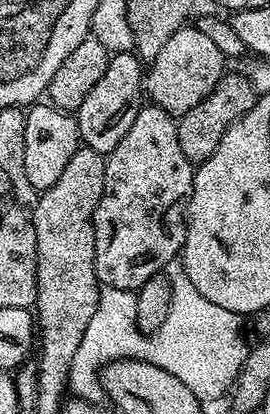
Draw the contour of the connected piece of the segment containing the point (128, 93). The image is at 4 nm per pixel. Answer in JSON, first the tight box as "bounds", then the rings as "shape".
{"bounds":[76,53,144,155],"shape":[[[116,53],[111,56],[108,71],[104,71],[100,83],[88,91],[84,103],[76,110],[78,136],[87,149],[103,155],[109,155],[124,139],[132,119],[142,110],[144,104],[144,65],[137,53]]]}

